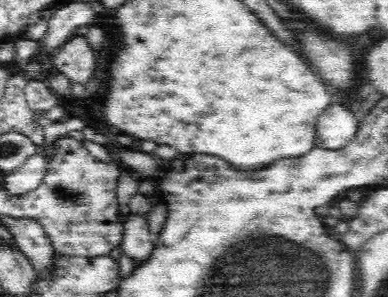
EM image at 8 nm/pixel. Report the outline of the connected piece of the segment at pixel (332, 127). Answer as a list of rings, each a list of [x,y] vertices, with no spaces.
[[[338,103],[328,107],[316,120],[316,146],[340,149],[356,138],[360,118]]]

